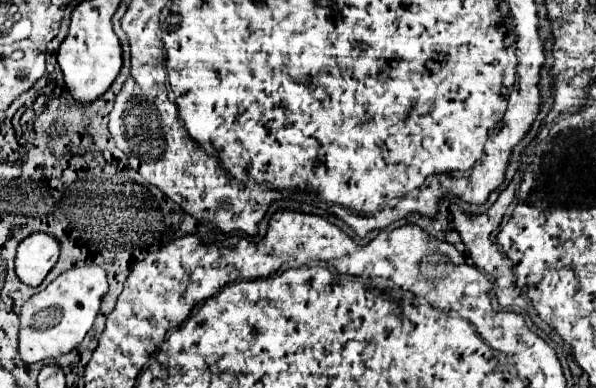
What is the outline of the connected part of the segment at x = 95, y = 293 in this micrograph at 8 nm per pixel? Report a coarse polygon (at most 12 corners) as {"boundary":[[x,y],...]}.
{"boundary":[[71,268],[21,310],[31,364],[73,350],[91,330],[107,272]]}

